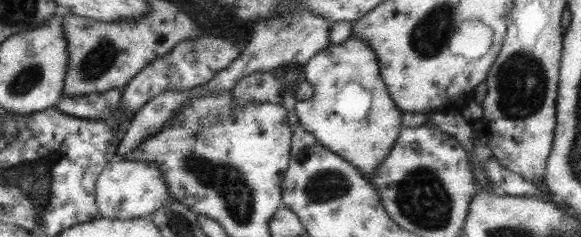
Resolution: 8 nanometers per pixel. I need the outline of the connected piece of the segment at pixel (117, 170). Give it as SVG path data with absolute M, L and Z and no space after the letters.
M126 160L107 161L95 182L95 201L100 216L112 220L151 216L155 210L171 202L162 169L153 162Z

